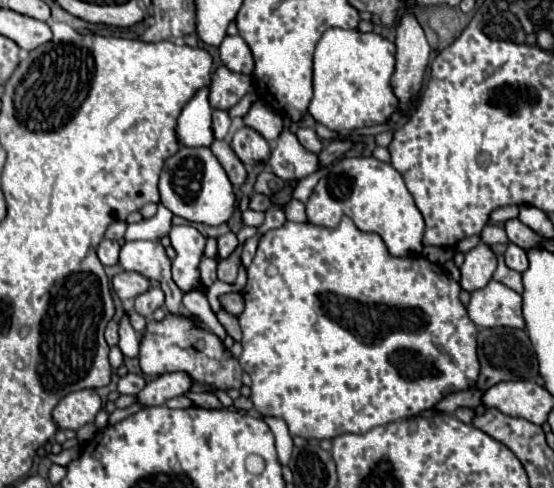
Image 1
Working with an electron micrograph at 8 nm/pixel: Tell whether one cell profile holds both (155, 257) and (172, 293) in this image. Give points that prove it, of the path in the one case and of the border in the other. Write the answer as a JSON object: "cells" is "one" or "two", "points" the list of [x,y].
{"cells":"one","points":[[164,262]]}

